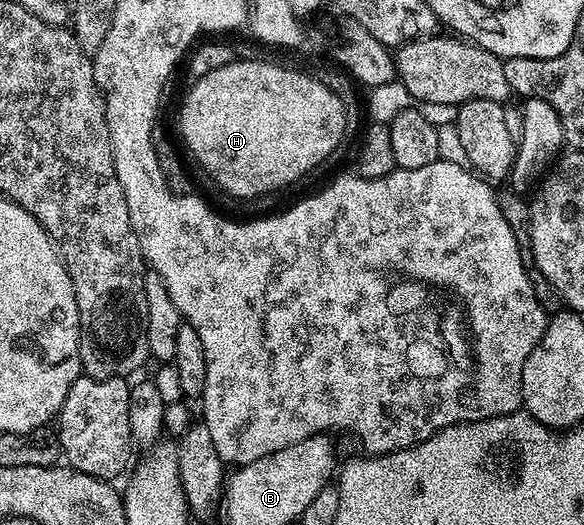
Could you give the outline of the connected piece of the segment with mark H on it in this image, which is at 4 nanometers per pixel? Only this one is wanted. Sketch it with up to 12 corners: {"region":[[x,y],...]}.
{"region":[[236,59],[179,109],[231,197],[282,191],[348,136],[302,68]]}

